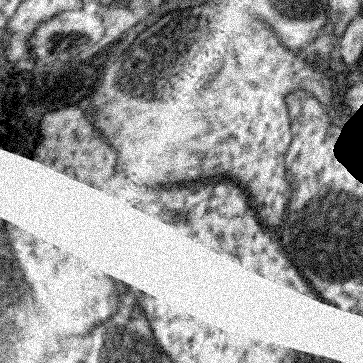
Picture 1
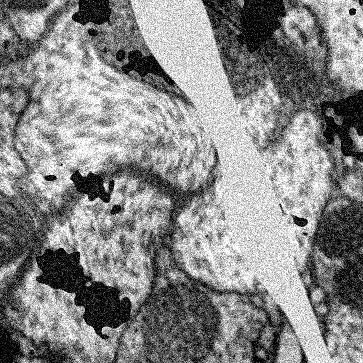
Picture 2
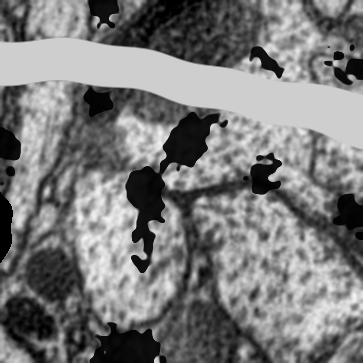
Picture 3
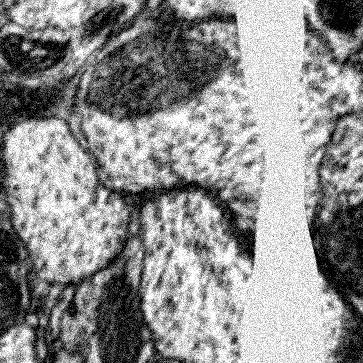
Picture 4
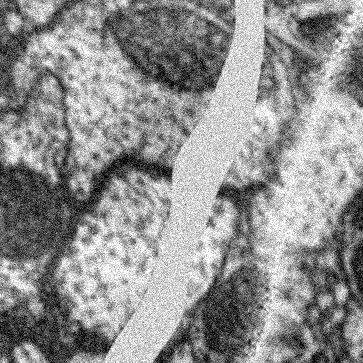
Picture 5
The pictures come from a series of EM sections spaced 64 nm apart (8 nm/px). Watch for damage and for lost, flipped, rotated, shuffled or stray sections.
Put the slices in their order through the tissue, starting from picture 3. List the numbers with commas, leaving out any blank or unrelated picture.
3, 2, 1, 5, 4

